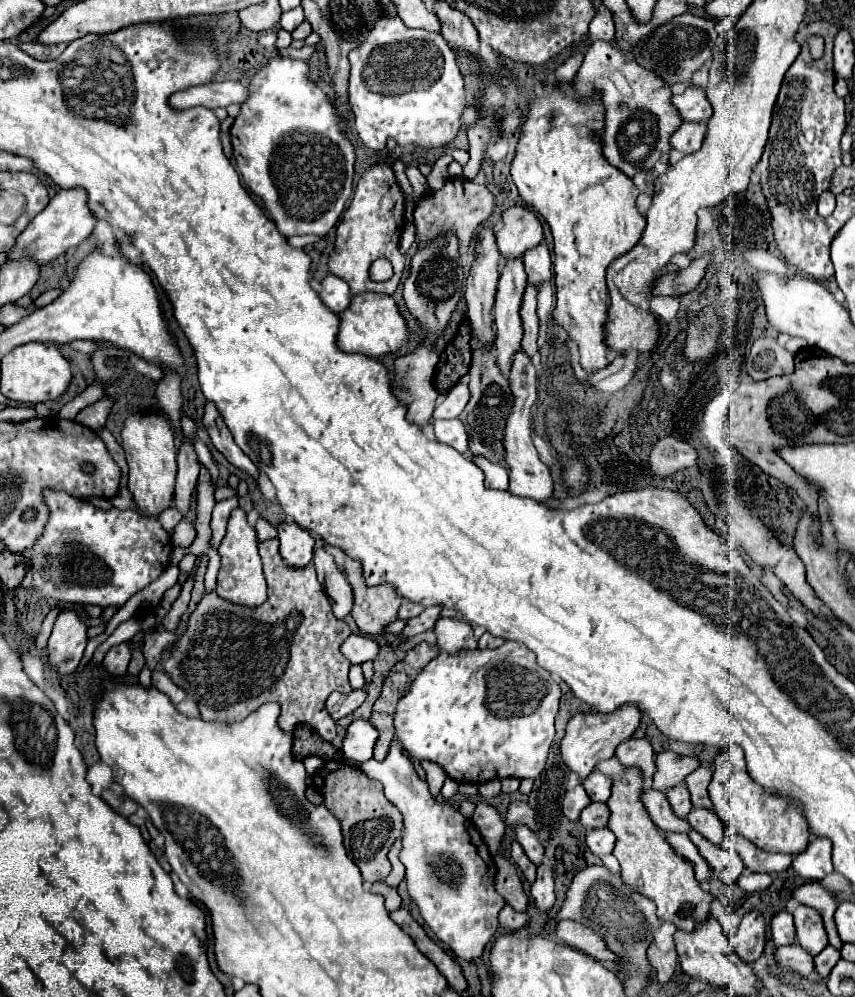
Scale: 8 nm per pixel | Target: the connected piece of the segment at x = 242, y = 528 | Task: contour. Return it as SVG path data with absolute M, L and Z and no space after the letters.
M236 508L228 520L228 532L218 548L218 554L222 558L222 566L218 572L216 594L228 602L244 604L248 608L256 608L264 604L268 596L266 596L266 580L262 574L262 562L258 556L258 538L254 528L248 526L246 514L240 508Z

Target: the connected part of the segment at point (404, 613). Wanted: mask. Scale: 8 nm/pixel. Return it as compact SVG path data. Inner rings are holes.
M404 602L404 604L400 606L400 612L398 612L398 618L400 618L400 620L410 620L410 618L418 616L418 614L420 614L422 610L424 610L424 606L420 608L418 604L410 604L410 602Z

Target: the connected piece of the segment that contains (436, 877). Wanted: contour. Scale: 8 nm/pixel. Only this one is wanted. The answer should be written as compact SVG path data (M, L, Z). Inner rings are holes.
M398 738L392 740L382 762L368 760L360 770L382 782L386 798L404 816L400 860L406 866L408 894L420 908L424 922L458 958L480 958L498 930L498 912L506 902L494 888L496 866L484 838L476 832L476 826L474 838L468 834L470 820L462 816L458 806L430 794L428 784L418 778L414 764L404 754L404 746Z

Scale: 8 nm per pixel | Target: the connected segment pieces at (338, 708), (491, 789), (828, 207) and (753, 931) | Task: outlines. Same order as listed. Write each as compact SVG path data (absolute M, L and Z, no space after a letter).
M352 690L350 694L334 692L326 700L326 708L328 708L328 712L330 712L330 716L334 720L340 720L340 718L348 716L350 712L354 712L364 700L366 700L366 692L364 690Z
M492 780L492 782L484 782L484 784L480 784L478 794L480 794L482 798L486 798L486 800L498 796L498 794L500 794L500 782L498 782L498 780Z
M826 190L818 200L818 214L820 216L830 216L834 212L834 208L836 208L836 198L830 190Z
M748 912L742 918L740 928L732 940L734 952L740 956L740 960L754 962L762 956L764 942L766 942L766 926L762 916L758 912Z

